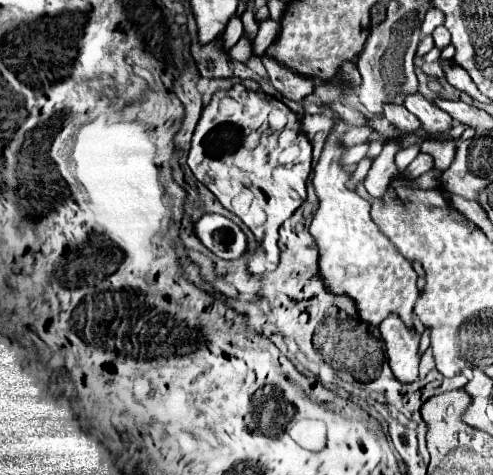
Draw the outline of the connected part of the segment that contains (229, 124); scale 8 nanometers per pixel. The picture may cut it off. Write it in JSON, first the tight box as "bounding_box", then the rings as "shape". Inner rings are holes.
{"bounding_box":[188,84,312,274],"shape":[[[234,84],[230,90],[216,90],[194,130],[188,166],[220,204],[234,212],[256,236],[260,248],[248,260],[248,270],[252,274],[272,272],[278,266],[278,228],[304,202],[306,180],[312,172],[312,144],[302,132],[298,116],[282,100],[266,92],[246,90],[242,84]]]}

